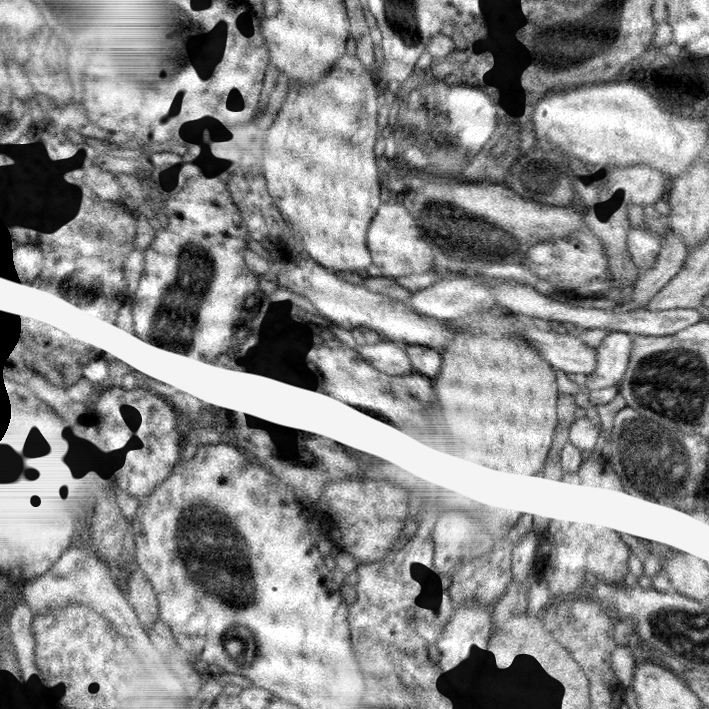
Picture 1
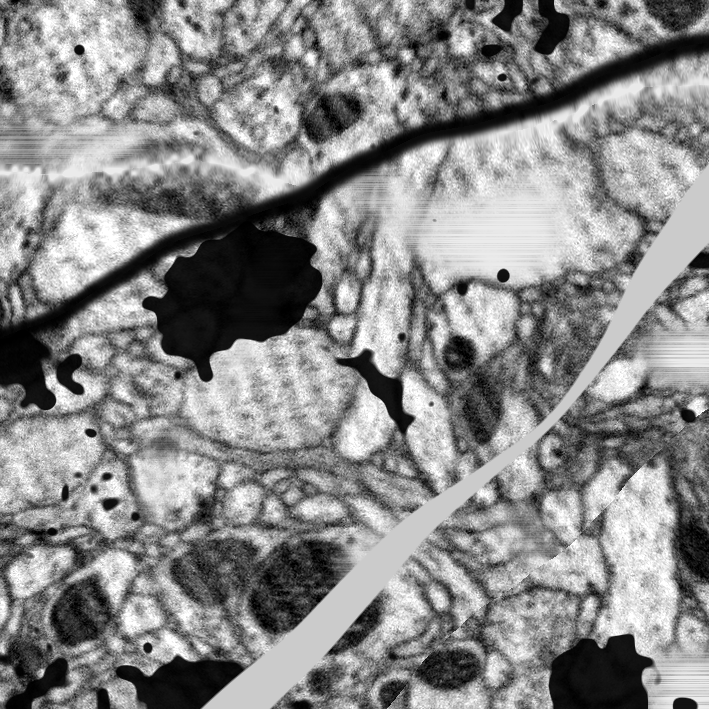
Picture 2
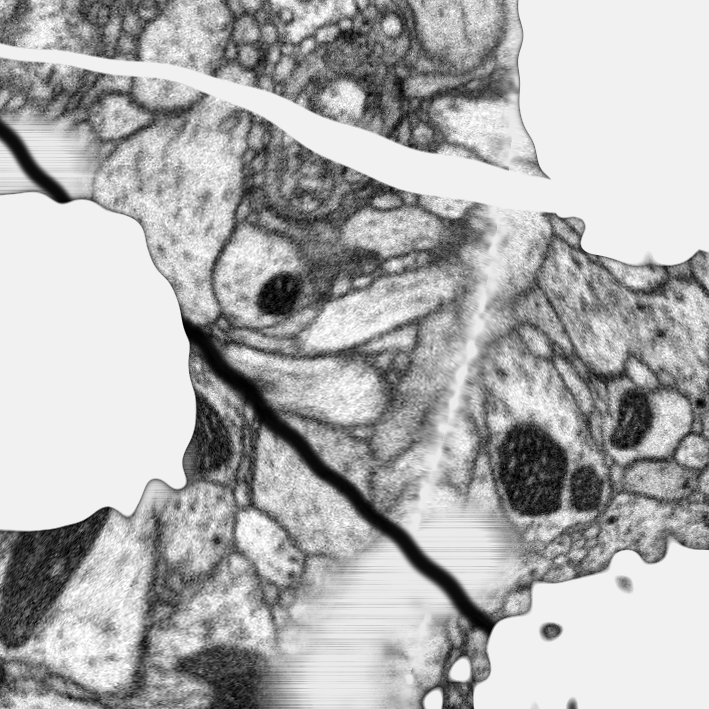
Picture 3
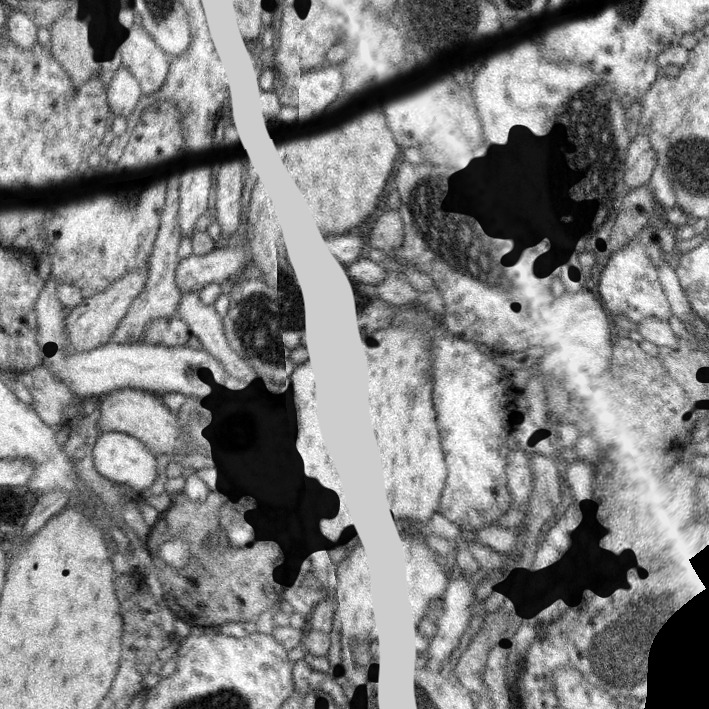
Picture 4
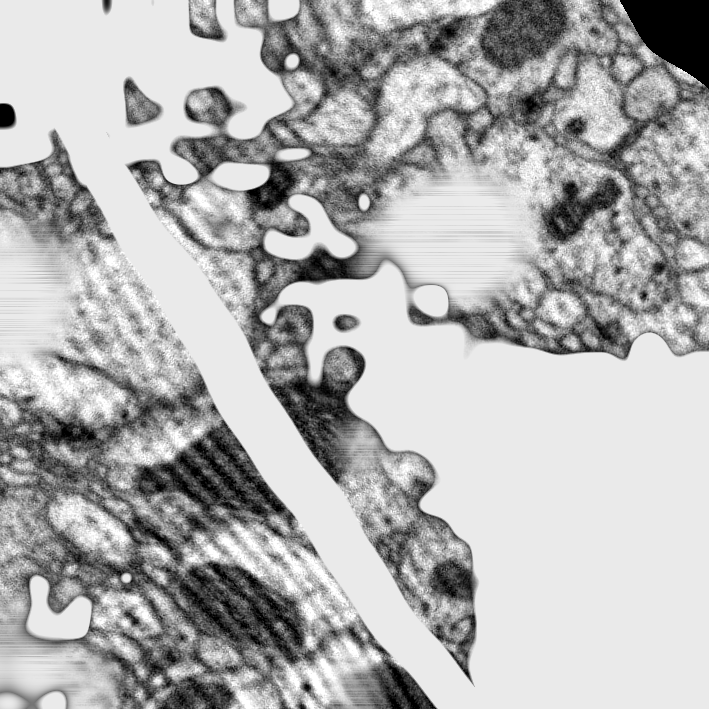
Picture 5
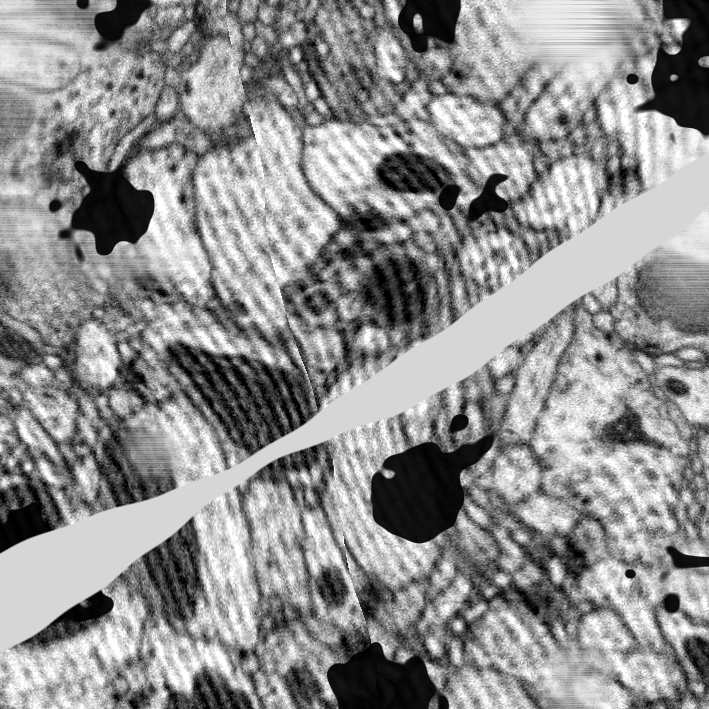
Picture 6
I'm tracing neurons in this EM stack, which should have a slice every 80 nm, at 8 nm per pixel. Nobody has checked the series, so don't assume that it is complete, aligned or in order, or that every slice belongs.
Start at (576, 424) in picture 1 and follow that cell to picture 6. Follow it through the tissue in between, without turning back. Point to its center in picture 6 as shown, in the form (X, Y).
(547, 515)

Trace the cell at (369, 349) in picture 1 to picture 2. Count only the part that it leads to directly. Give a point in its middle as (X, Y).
(347, 294)

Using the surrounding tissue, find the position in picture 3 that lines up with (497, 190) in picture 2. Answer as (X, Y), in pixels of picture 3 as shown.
(152, 217)

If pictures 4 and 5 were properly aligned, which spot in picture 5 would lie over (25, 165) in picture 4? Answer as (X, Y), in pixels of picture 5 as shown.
(681, 139)

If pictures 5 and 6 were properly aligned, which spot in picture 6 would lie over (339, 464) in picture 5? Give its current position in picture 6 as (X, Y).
(275, 475)

